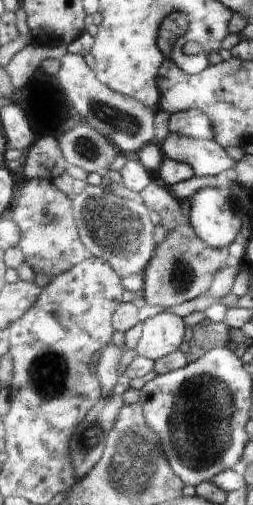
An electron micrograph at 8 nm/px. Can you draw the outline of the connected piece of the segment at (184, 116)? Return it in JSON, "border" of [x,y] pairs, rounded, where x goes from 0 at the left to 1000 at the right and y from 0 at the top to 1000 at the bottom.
{"border":[[[731,220],[684,228],[676,259],[763,275],[858,275],[850,244],[810,220]]]}

